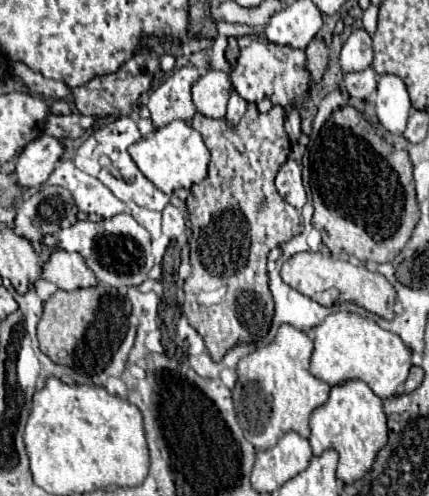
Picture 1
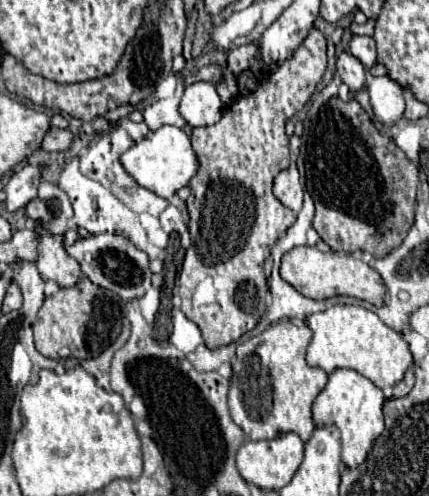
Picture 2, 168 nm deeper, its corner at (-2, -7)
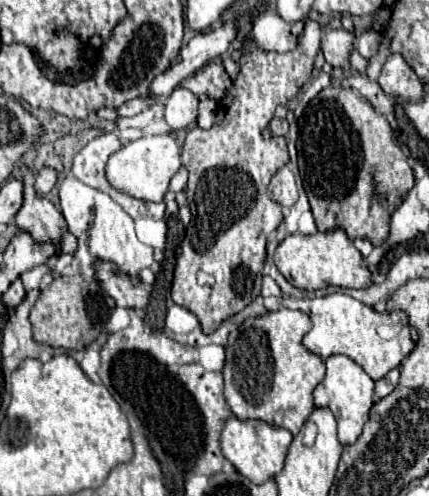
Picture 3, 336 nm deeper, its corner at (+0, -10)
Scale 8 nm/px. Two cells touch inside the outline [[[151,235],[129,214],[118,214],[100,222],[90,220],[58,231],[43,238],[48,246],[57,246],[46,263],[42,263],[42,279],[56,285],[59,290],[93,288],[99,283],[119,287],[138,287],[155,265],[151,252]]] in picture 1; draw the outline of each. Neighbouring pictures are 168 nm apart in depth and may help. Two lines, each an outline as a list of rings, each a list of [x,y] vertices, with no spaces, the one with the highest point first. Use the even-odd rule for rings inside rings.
[[[118,214],[113,218],[100,222],[90,220],[79,221],[76,224],[58,231],[56,235],[43,238],[48,246],[57,246],[65,252],[77,253],[86,259],[86,264],[93,270],[99,283],[119,287],[138,287],[146,279],[155,265],[151,252],[151,235],[140,226],[129,214]]]
[[[56,249],[46,263],[42,263],[42,279],[56,285],[59,290],[77,290],[98,286],[99,280],[77,253]]]

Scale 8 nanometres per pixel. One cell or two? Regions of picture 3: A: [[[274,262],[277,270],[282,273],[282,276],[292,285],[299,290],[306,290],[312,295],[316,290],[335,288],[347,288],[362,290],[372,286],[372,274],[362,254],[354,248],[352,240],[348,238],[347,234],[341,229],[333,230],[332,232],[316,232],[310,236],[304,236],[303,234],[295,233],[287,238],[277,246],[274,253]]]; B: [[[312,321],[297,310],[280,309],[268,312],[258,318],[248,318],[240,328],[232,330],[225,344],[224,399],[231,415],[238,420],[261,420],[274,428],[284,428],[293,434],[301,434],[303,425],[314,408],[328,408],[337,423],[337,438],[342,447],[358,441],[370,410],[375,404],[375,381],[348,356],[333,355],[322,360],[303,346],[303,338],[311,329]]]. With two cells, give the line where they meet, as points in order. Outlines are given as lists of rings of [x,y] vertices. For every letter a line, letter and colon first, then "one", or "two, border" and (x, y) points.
A: one
B: two, border (325, 361), (325, 374), (312, 392), (312, 402), (315, 407)

